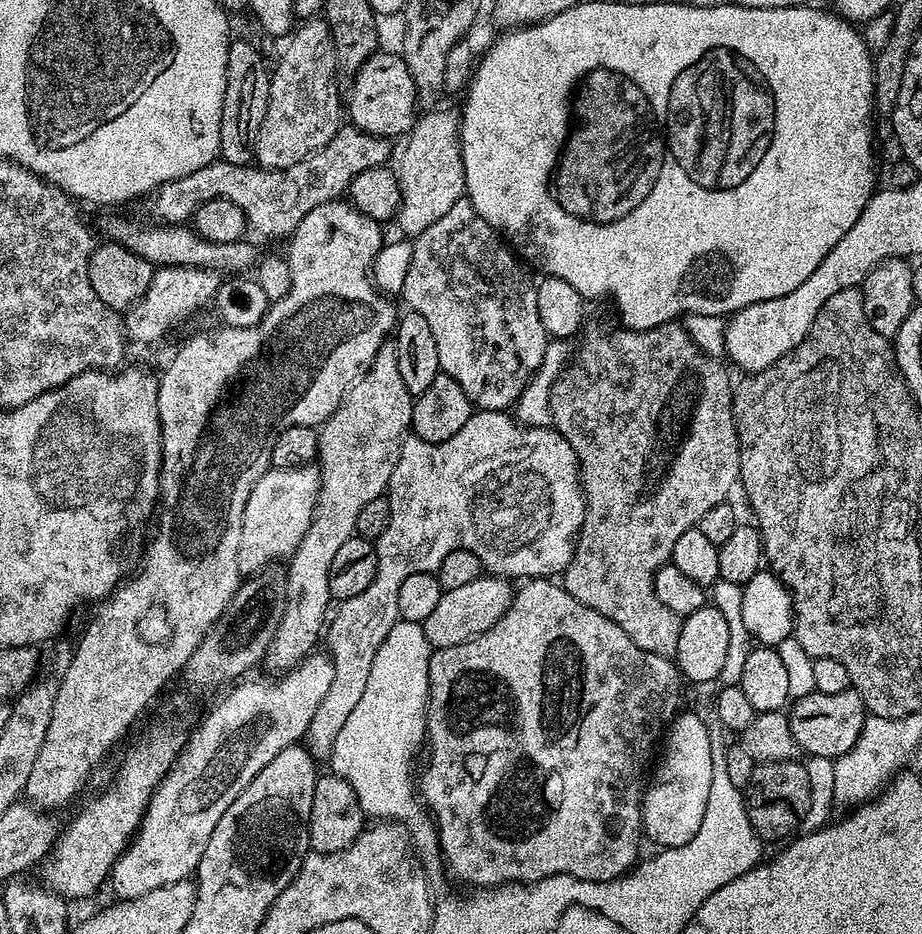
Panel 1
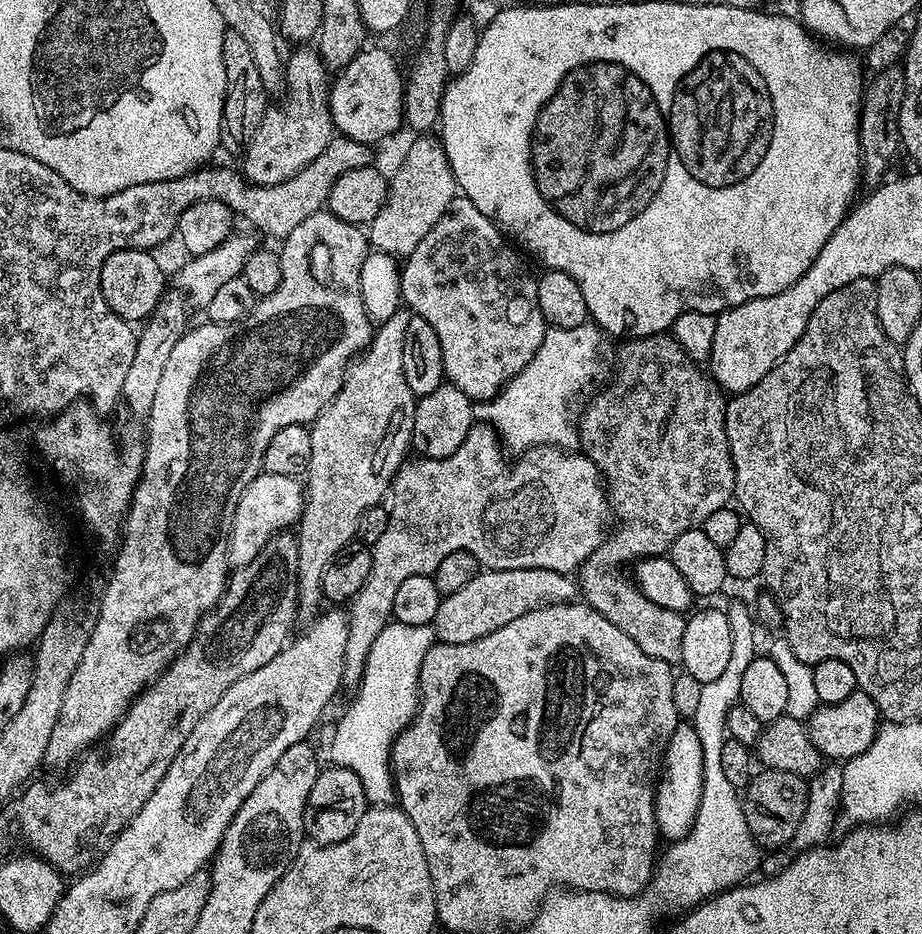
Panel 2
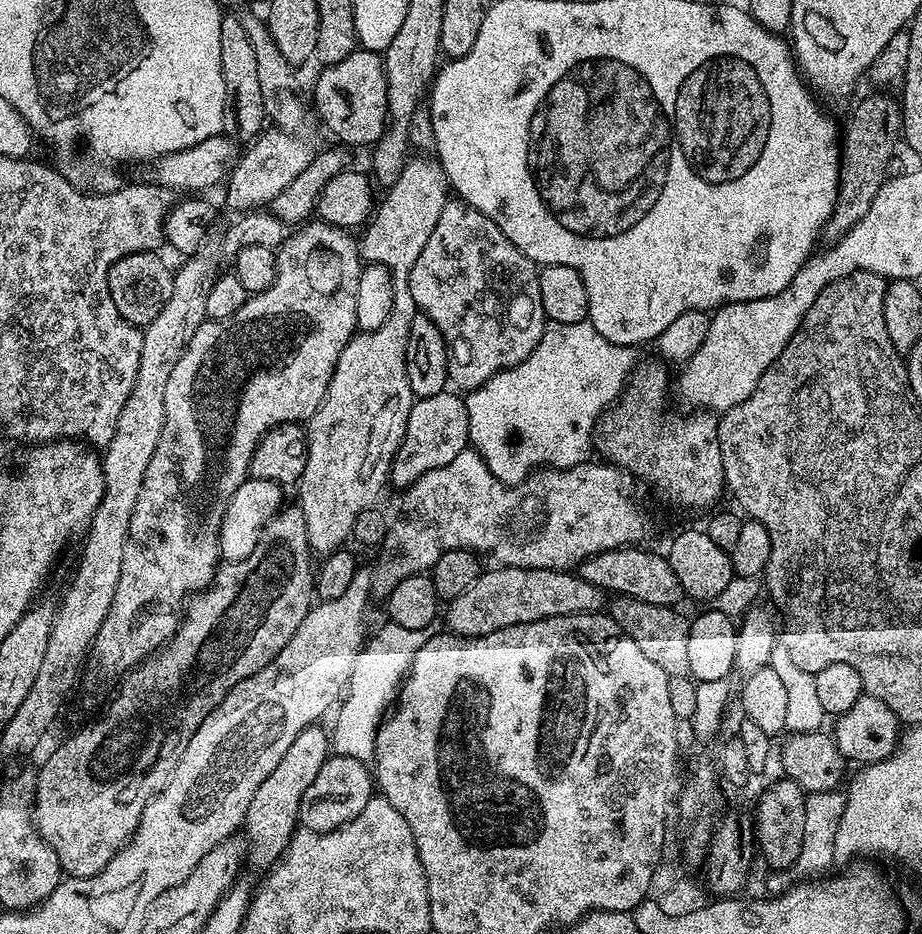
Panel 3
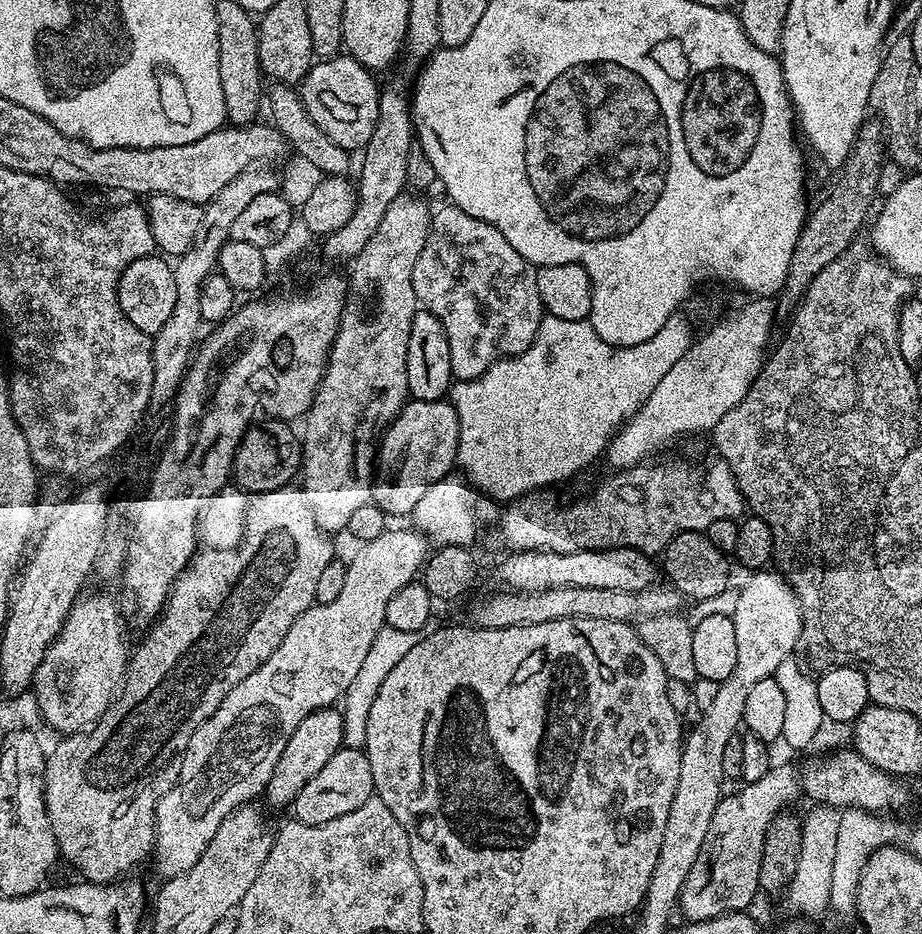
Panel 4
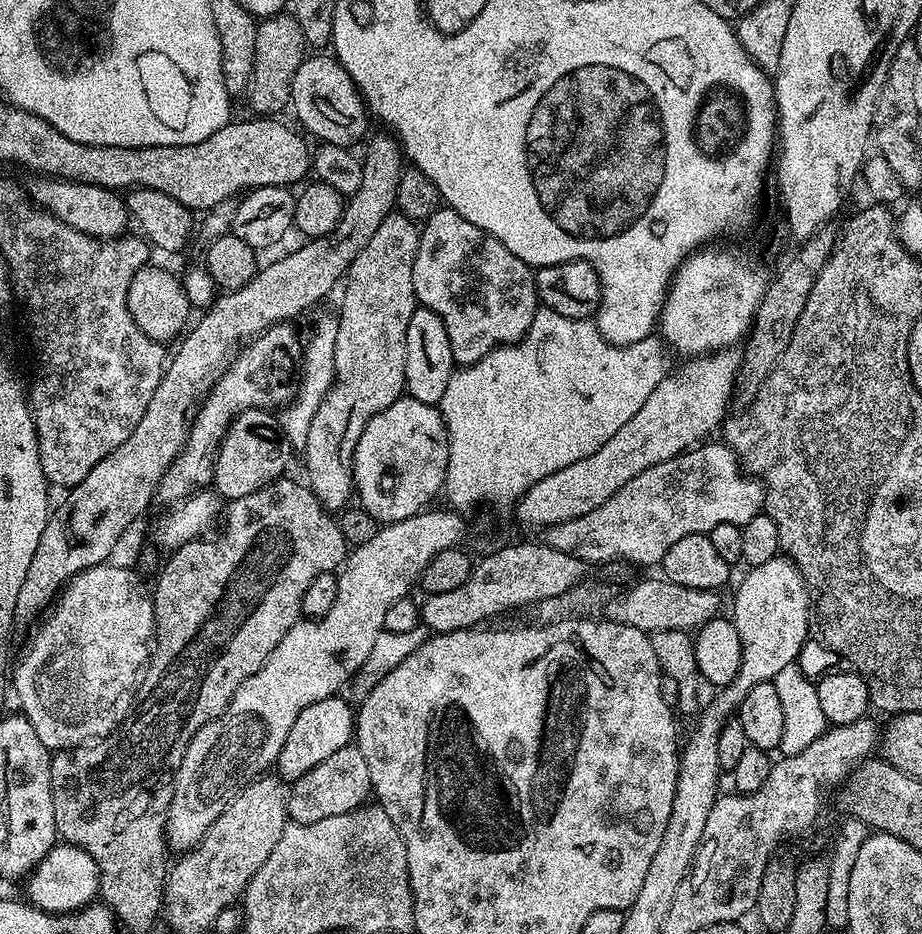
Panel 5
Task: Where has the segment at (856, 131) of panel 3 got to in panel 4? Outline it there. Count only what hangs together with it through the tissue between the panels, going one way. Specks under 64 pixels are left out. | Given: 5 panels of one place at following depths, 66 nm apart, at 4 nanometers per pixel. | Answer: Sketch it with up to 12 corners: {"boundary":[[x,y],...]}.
{"boundary":[[865,119],[832,193],[794,246],[785,293],[853,247],[886,161],[883,123]]}

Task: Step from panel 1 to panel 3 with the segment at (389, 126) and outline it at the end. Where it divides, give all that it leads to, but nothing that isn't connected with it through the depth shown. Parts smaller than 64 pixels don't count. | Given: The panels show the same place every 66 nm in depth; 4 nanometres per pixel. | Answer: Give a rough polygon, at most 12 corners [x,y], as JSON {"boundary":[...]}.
{"boundary":[[357,50],[316,80],[315,115],[341,145],[388,127],[381,53]]}

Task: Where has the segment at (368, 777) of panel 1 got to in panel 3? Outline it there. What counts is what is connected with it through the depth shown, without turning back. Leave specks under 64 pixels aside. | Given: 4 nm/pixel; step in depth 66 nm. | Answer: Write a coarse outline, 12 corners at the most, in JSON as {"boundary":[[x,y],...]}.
{"boundary":[[439,619],[364,641],[330,748],[368,762],[414,654]]}

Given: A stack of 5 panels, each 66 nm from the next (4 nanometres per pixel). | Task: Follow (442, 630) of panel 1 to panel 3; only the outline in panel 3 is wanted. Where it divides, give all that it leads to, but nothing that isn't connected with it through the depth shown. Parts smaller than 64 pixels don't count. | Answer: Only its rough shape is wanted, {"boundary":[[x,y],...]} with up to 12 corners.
{"boundary":[[496,566],[447,601],[449,633],[600,612],[575,571]]}

